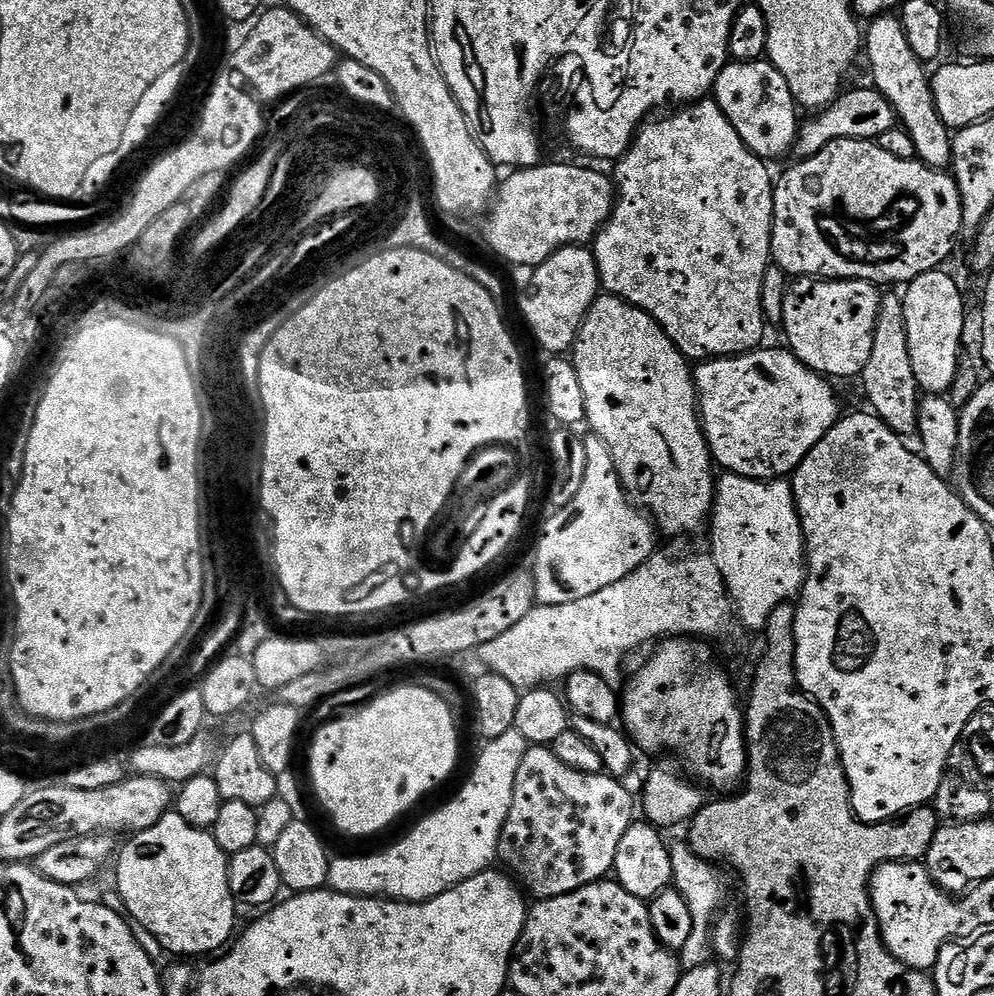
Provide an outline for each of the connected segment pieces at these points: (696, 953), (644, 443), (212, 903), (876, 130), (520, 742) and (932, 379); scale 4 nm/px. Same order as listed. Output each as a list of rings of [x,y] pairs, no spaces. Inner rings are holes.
[[[685,841],[672,842],[669,845],[669,852],[671,854],[673,887],[682,894],[682,898],[686,901],[686,906],[689,907],[690,918],[693,919],[693,929],[690,930],[689,940],[678,952],[681,969],[688,971],[709,963],[711,959],[712,927],[723,907],[721,904],[724,898],[724,886],[721,878],[712,869],[715,867],[709,861],[696,856]]]
[[[604,294],[585,315],[570,359],[578,370],[578,382],[582,382],[587,427],[606,442],[625,492],[640,492],[639,507],[646,510],[663,535],[680,536],[703,524],[705,527],[714,503],[714,461],[698,415],[693,369],[674,342],[641,308]]]
[[[169,810],[157,824],[135,833],[129,840],[132,841],[124,849],[119,849],[114,860],[116,888],[120,891],[121,902],[124,903],[123,911],[135,923],[146,926],[146,930],[150,930],[150,934],[158,938],[165,953],[173,952],[176,955],[173,957],[192,958],[188,956],[219,953],[237,931],[238,901],[232,897],[228,881],[229,857],[220,849],[211,831],[190,826],[190,822],[183,820],[176,811]]]
[[[865,86],[865,88],[856,88],[845,91],[827,108],[817,111],[813,120],[808,120],[799,125],[796,134],[796,143],[794,145],[794,152],[797,152],[797,157],[807,158],[818,154],[818,150],[822,150],[826,146],[830,146],[830,142],[835,140],[870,140],[875,141],[882,134],[886,134],[886,130],[897,127],[898,121],[896,118],[896,111],[890,106],[890,102],[881,94],[877,88]]]
[[[513,730],[483,746],[468,781],[449,804],[430,813],[409,836],[402,837],[385,852],[340,856],[337,860],[335,857],[328,866],[327,887],[351,896],[374,896],[420,904],[480,872],[489,871],[498,860],[502,826],[508,821],[514,798],[514,778],[518,778],[518,766],[522,766],[522,758],[530,745],[522,734]]]
[[[937,270],[935,272],[927,272],[926,274],[922,274],[918,278],[914,278],[912,281],[910,281],[910,283],[903,289],[902,299],[905,310],[906,334],[908,335],[909,340],[910,362],[914,366],[914,378],[925,393],[947,393],[949,391],[947,388],[955,382],[956,371],[958,371],[960,368],[960,335],[962,335],[964,332],[964,296],[962,293],[960,293],[960,288],[958,285],[956,285],[956,280],[954,277],[947,276],[947,274],[944,273],[944,270]]]

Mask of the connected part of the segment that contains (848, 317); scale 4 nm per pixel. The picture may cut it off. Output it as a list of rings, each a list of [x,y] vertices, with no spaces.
[[[797,279],[785,294],[782,327],[788,335],[787,347],[805,366],[825,378],[859,377],[874,346],[875,320],[878,318],[881,297],[877,285],[868,280]]]

